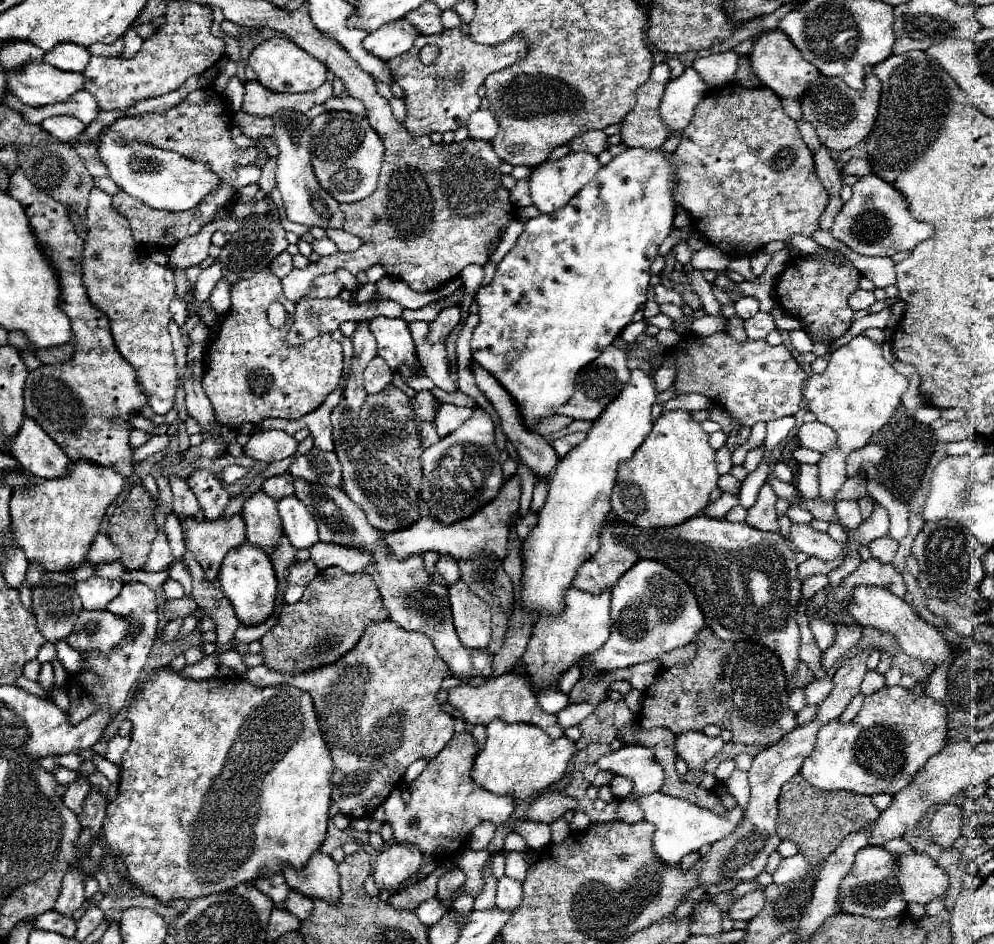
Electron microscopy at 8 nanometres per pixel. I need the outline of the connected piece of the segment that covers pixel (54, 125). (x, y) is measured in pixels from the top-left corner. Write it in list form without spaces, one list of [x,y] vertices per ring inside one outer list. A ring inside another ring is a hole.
[[[52,116],[52,118],[46,118],[42,124],[40,124],[50,136],[54,136],[56,140],[60,142],[74,142],[82,130],[86,128],[78,118],[74,116]]]

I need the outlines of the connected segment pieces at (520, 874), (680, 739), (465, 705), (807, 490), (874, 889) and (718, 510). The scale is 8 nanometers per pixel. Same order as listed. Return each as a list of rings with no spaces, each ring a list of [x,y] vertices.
[[[512,852],[512,854],[504,854],[506,856],[506,876],[522,882],[526,878],[526,872],[530,868],[530,864],[534,862],[526,862],[528,860],[528,852]]]
[[[680,732],[674,740],[676,756],[682,758],[690,770],[700,770],[706,760],[722,750],[722,738],[710,738],[702,732]]]
[[[502,674],[502,676],[492,676],[480,686],[470,686],[470,684],[460,684],[448,692],[448,704],[462,712],[464,720],[470,724],[488,724],[494,718],[502,718],[506,722],[526,722],[542,728],[548,736],[560,738],[562,728],[556,724],[556,716],[546,714],[540,710],[536,704],[536,696],[530,686],[516,674]]]
[[[800,464],[798,468],[798,490],[805,498],[815,498],[819,496],[819,478],[816,465]]]
[[[866,846],[862,850],[858,850],[856,854],[856,862],[852,866],[852,870],[844,876],[842,880],[842,888],[840,888],[840,910],[848,912],[848,914],[860,914],[860,916],[868,916],[868,918],[890,918],[890,916],[898,916],[900,912],[906,910],[906,902],[900,896],[900,888],[892,876],[892,866],[894,862],[894,854],[878,848],[878,846]]]
[[[722,494],[718,500],[710,502],[702,512],[704,512],[706,516],[710,516],[710,518],[724,518],[724,514],[726,514],[730,508],[734,508],[734,506],[738,506],[738,496]]]

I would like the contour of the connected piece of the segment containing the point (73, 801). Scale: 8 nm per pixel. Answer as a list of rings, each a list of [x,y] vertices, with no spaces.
[[[81,777],[69,784],[67,791],[62,797],[64,805],[76,815],[80,814],[83,802],[88,795],[90,788],[91,785],[86,777]]]

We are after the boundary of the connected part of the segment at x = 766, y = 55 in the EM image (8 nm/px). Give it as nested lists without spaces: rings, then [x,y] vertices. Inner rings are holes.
[[[778,28],[776,30],[762,30],[756,34],[754,46],[748,54],[748,60],[750,60],[752,72],[762,80],[762,84],[772,88],[780,98],[798,100],[802,96],[802,92],[808,88],[808,82],[818,78],[818,74],[820,74],[818,68],[814,68],[814,64],[806,62],[802,58],[802,52]]]

